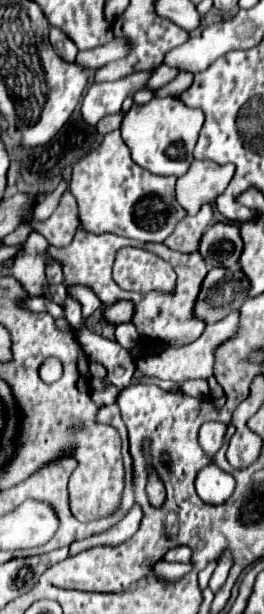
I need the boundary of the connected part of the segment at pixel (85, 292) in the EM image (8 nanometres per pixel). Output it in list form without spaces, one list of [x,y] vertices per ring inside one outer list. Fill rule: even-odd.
[[[76,285],[76,287],[70,287],[68,293],[82,303],[82,316],[85,319],[88,319],[100,307],[100,299],[88,287]]]

